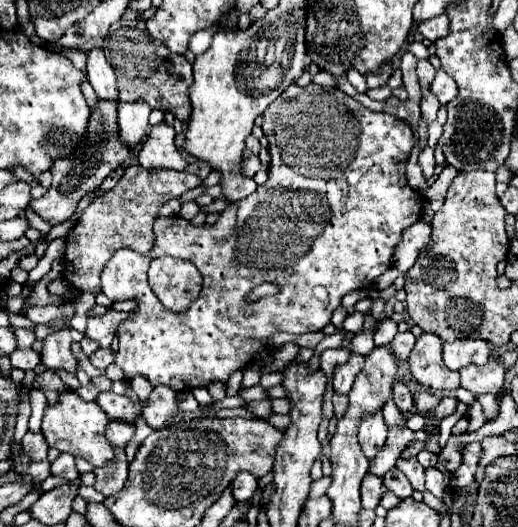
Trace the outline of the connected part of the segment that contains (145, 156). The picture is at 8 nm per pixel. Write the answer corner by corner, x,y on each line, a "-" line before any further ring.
166,124
154,126
150,130
150,134
146,136
146,142
142,144
142,150
138,154
138,162
146,170
160,170
160,168
184,170
188,166
188,162
184,162
176,150
174,128
170,128

